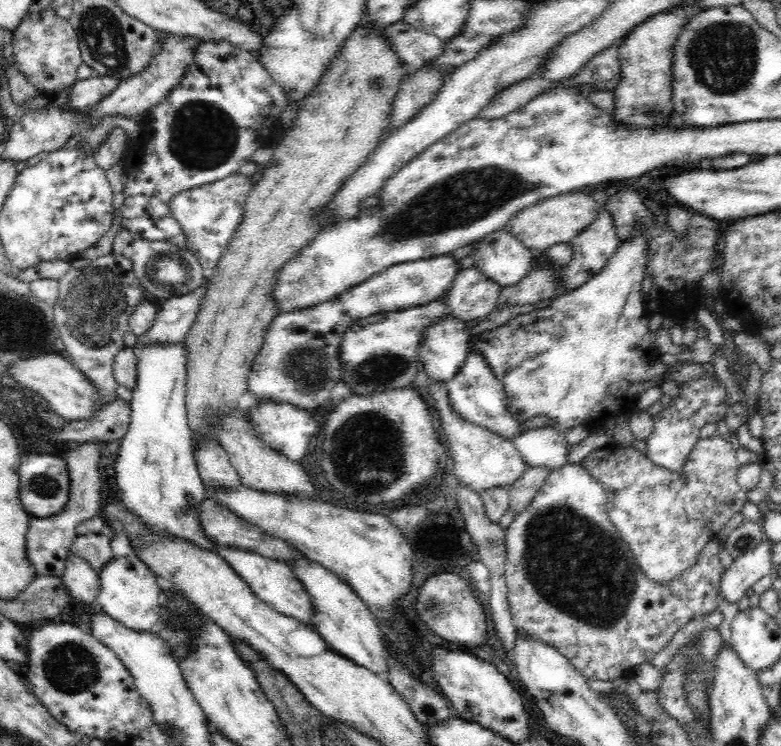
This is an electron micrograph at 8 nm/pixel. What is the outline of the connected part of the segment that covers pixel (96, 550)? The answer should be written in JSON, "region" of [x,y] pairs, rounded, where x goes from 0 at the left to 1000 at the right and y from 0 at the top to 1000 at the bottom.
{"region":[[[134,712],[129,714],[113,714],[99,718],[88,735],[88,740],[99,743],[108,752],[118,757],[118,763],[128,769],[129,763],[143,752],[141,735],[142,718]]]}

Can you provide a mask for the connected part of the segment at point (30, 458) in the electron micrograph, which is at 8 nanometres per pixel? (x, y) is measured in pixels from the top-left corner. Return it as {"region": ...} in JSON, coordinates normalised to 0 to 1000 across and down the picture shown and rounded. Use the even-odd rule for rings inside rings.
{"region":[[[33,606],[23,625],[23,665],[29,682],[44,696],[59,694],[79,684],[87,670],[87,631],[79,610]]]}

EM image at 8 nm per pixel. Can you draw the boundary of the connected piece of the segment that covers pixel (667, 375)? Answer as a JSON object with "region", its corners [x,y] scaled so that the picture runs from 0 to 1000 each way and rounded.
{"region":[[[816,304],[802,322],[796,322],[791,327],[791,332],[786,335],[781,349],[776,351],[776,357],[761,367],[758,373],[754,373],[745,383],[735,386],[730,391],[722,391],[717,397],[708,401],[703,412],[684,416],[676,421],[665,421],[663,424],[656,424],[648,434],[643,434],[640,440],[633,440],[633,442],[622,442],[617,448],[612,448],[604,452],[604,466],[616,472],[625,487],[625,492],[630,495],[630,499],[643,511],[650,547],[656,551],[658,560],[666,567],[684,558],[702,558],[709,563],[709,571],[716,576],[721,578],[723,574],[732,574],[732,571],[749,571],[754,575],[767,576],[772,567],[781,560],[789,560],[793,555],[812,554],[814,546],[812,539],[814,534],[825,525],[828,520],[849,519],[851,521],[863,521],[867,515],[873,515],[873,512],[881,512],[891,504],[899,504],[901,499],[908,493],[904,489],[898,488],[881,488],[876,485],[868,485],[867,489],[860,491],[857,497],[854,497],[848,485],[845,484],[845,475],[840,469],[839,464],[835,461],[835,450],[832,449],[832,438],[830,430],[837,421],[837,418],[830,414],[830,399],[827,399],[827,393],[822,390],[822,378],[825,373],[828,371],[827,358],[831,345],[831,335],[828,319],[826,318],[827,310],[822,304]]]}

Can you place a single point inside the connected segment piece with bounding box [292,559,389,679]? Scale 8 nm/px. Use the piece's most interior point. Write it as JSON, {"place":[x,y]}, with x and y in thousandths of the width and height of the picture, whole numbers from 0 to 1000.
{"place":[439,832]}

